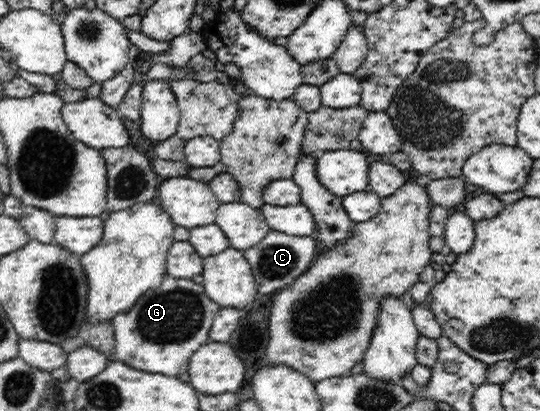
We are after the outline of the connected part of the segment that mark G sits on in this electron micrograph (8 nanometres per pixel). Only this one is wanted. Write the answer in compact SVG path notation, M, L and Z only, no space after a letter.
M166 275L163 282L156 289L149 289L130 311L112 317L115 335L113 360L121 361L133 369L144 372L177 377L188 371L193 353L210 341L209 333L211 333L213 320L219 308L220 306L207 296L202 284L194 283L192 279L178 279Z

